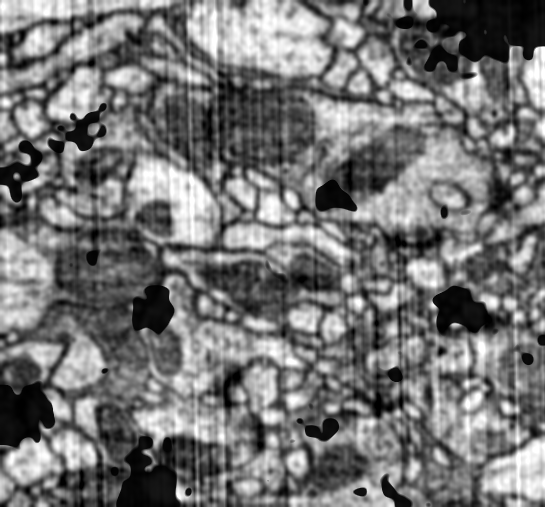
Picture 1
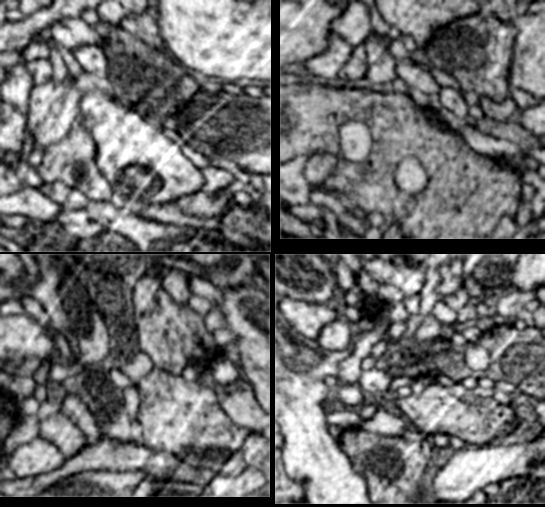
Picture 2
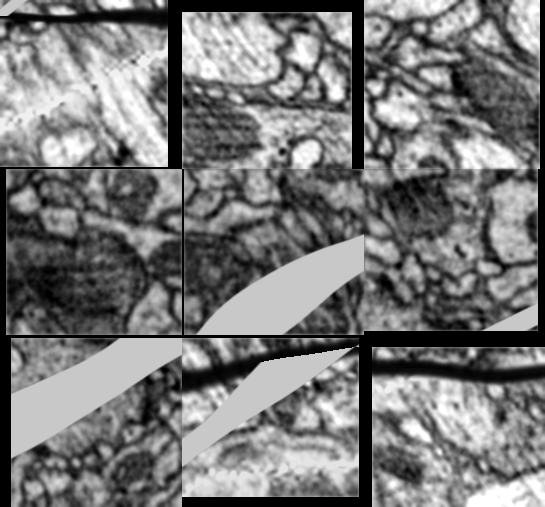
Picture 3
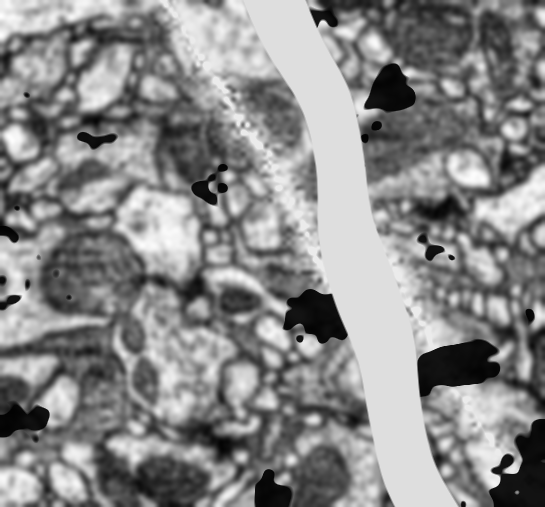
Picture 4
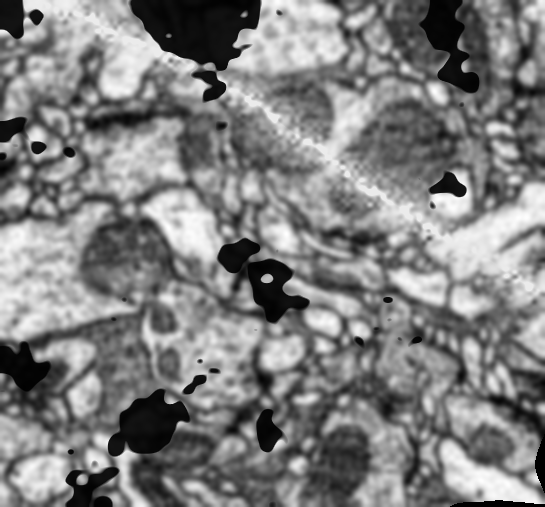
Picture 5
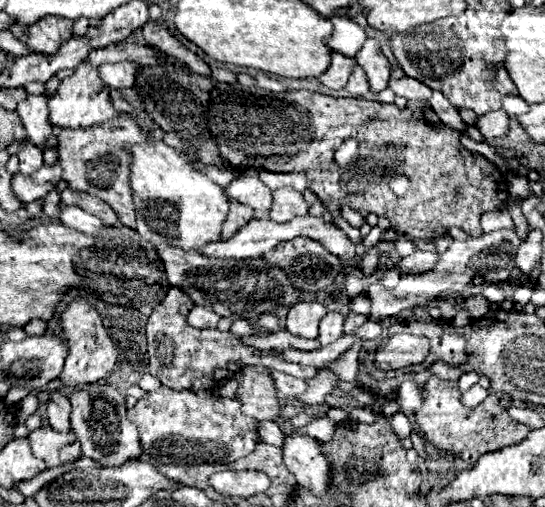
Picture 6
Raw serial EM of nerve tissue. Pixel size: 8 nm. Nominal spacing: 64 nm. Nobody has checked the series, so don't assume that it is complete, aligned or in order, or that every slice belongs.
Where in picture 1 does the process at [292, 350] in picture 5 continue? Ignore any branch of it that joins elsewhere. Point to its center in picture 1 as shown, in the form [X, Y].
[261, 380]

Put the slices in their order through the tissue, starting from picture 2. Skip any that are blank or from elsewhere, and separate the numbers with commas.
2, 3, 6, 1, 4, 5

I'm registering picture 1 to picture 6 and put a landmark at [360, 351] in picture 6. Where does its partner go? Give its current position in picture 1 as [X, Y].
[359, 349]

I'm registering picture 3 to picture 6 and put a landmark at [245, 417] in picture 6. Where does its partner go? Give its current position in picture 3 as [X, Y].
[48, 67]

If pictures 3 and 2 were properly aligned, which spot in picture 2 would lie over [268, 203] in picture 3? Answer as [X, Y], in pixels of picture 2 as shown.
[294, 201]

